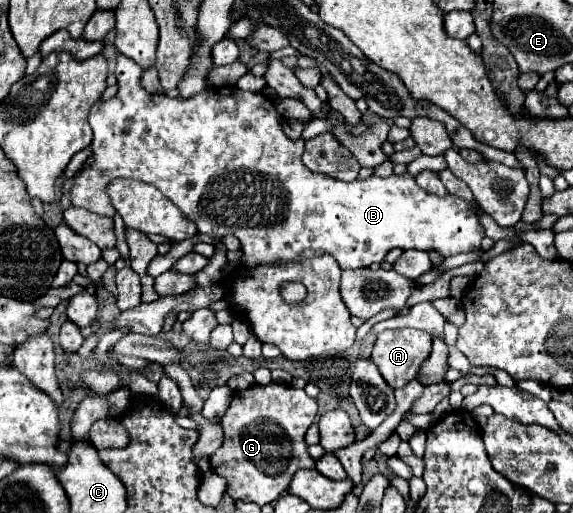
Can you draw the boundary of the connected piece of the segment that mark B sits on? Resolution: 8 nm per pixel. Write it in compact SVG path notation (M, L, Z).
M117 54L117 68L115 68L115 74L117 74L117 84L119 84L119 92L111 98L111 100L99 100L91 112L89 112L89 124L93 126L93 154L95 154L95 162L87 168L83 168L77 178L75 178L75 184L71 188L71 202L73 206L81 206L81 208L87 208L95 214L101 214L101 216L113 216L115 214L115 208L111 206L111 200L107 196L107 184L115 178L135 178L135 180L141 180L141 182L149 182L153 184L155 188L159 188L163 192L165 198L169 198L191 222L195 222L197 230L201 234L207 234L207 236L237 236L241 240L241 248L243 248L243 258L241 262L249 268L257 268L257 266L263 266L263 264L273 264L273 262L299 262L299 260L307 260L307 258L315 258L315 256L321 256L321 254L331 254L339 268L341 270L347 270L347 268L367 268L369 264L373 262L381 262L385 258L385 254L391 250L391 248L403 248L403 250L409 250L409 248L415 248L415 250L437 250L441 252L443 256L455 256L455 254L461 254L461 252L471 252L471 250L479 250L481 248L481 240L485 238L485 230L483 226L479 224L473 208L477 208L477 204L473 202L471 206L463 200L463 198L457 198L457 196L433 196L425 190L421 190L417 184L415 184L415 178L409 176L409 174L403 174L403 176L389 176L389 178L379 178L379 176L371 176L367 180L353 180L353 182L341 182L341 180L333 180L331 176L325 176L325 174L319 174L319 172L313 172L309 168L305 168L301 156L305 152L305 142L303 140L293 140L289 138L285 132L283 132L283 126L281 126L281 120L283 116L279 114L279 110L275 108L275 102L271 98L267 98L265 94L261 92L245 92L245 90L239 90L237 86L221 86L221 88L211 88L207 92L201 92L199 96L193 96L191 100L181 100L181 98L169 98L167 94L149 94L147 90L141 88L139 84L139 78L141 78L141 68L137 68L139 64L135 64L135 60L123 56L123 54Z

